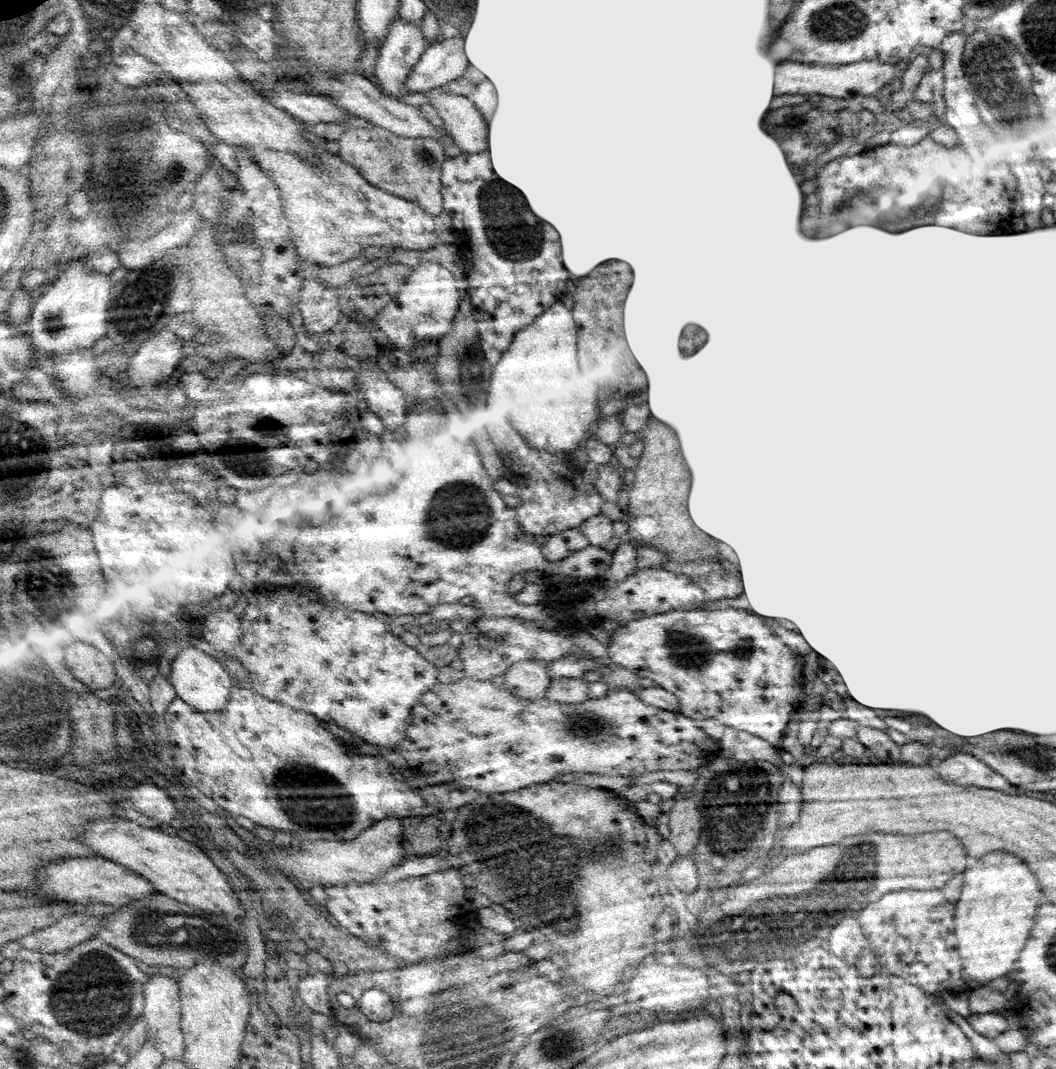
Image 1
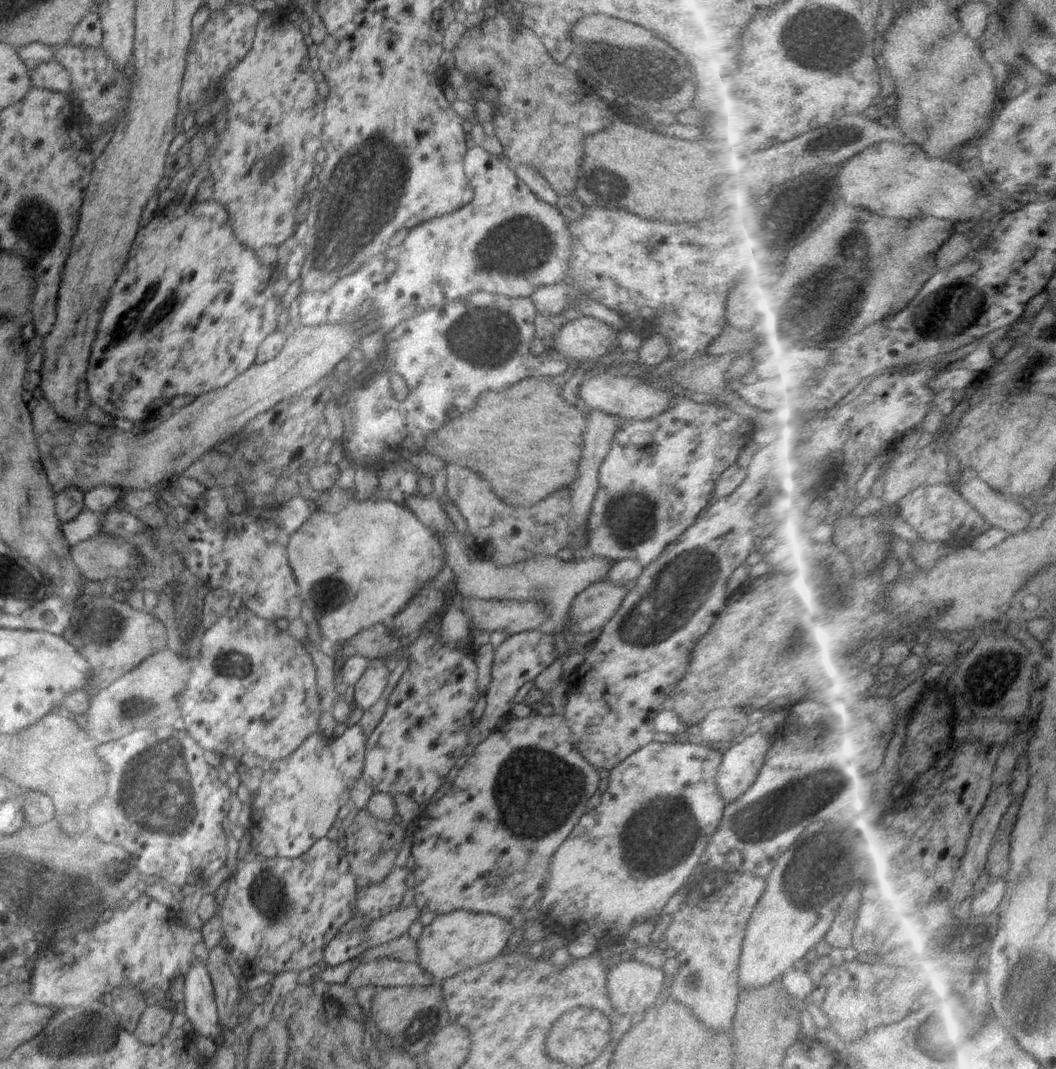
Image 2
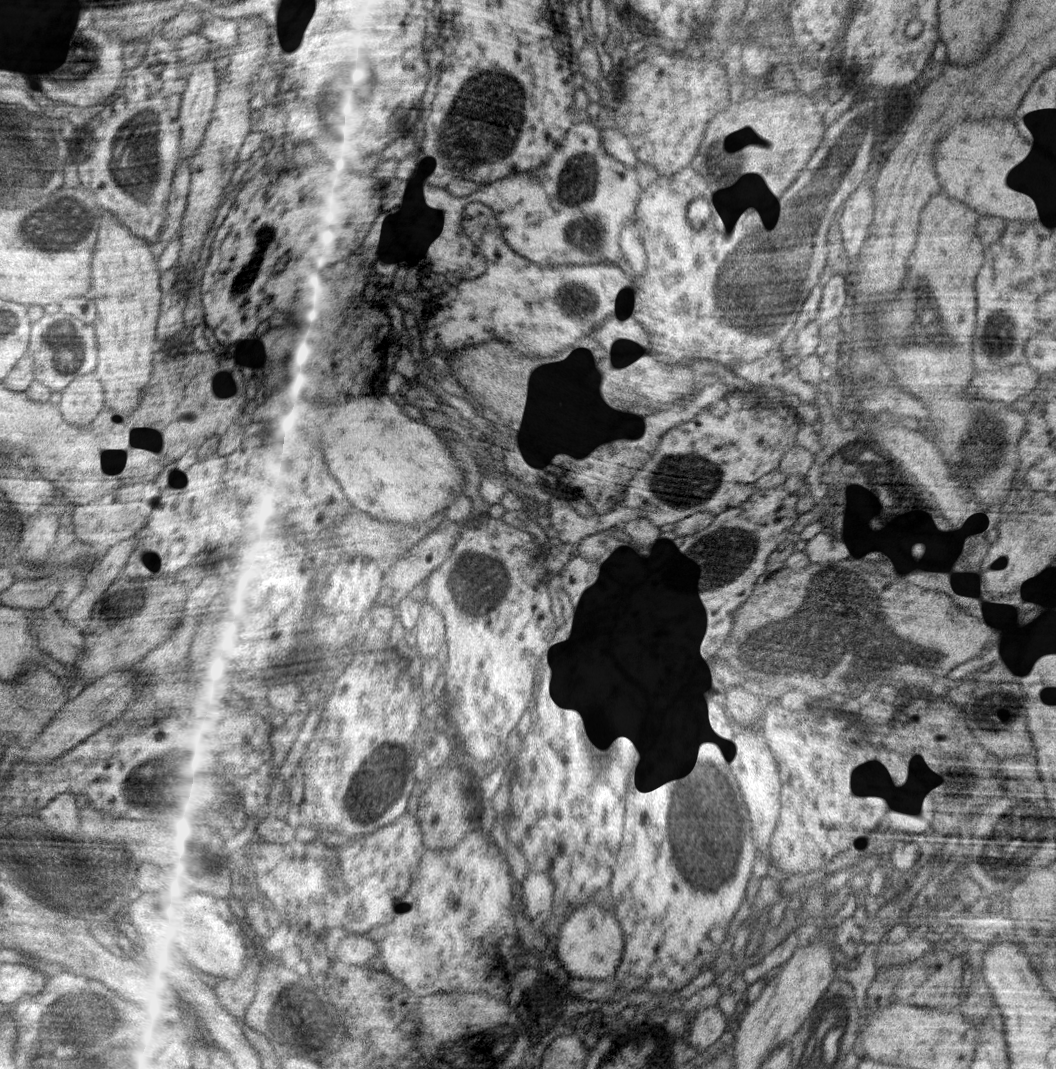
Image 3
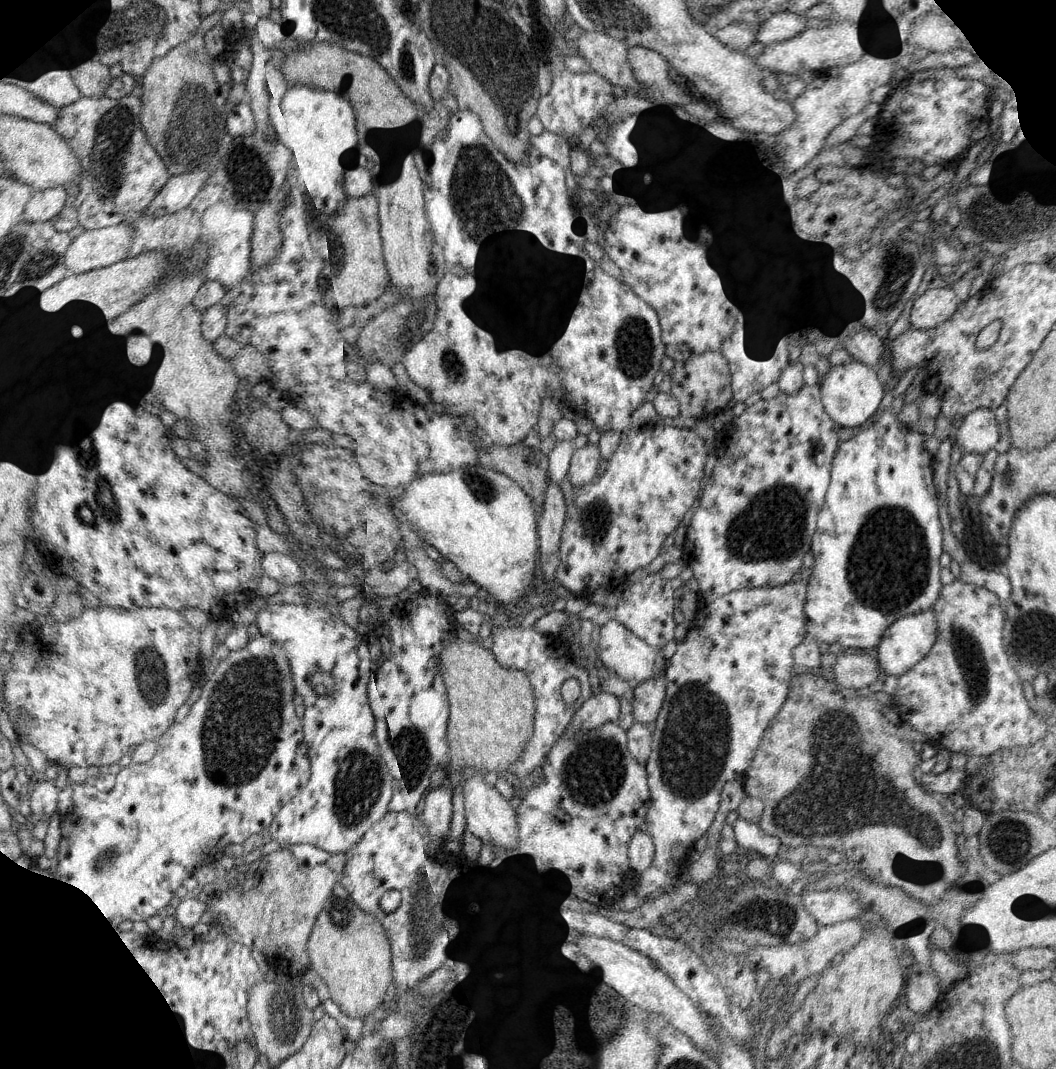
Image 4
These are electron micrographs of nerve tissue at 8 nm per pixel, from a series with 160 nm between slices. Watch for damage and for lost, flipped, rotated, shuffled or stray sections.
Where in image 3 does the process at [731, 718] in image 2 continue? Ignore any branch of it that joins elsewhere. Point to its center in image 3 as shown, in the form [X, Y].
[742, 706]

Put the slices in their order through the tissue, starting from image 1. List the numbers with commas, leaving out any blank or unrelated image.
1, 3, 4, 2

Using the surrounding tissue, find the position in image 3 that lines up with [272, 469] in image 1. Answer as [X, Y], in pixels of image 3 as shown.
[396, 753]

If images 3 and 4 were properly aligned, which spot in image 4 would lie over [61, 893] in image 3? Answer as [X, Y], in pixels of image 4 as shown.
[498, 37]

